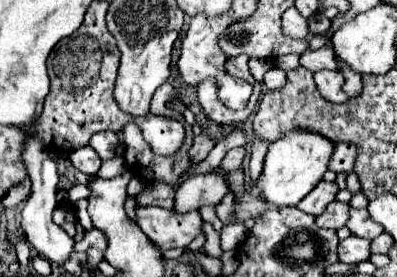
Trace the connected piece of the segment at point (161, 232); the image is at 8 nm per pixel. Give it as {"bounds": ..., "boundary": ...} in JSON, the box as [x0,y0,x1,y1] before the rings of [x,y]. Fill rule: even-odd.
{"bounds":[136,206,202,250],"boundary":[[[146,206],[136,210],[136,224],[160,250],[186,248],[198,234],[202,234],[200,214],[174,214],[158,206]]]}

